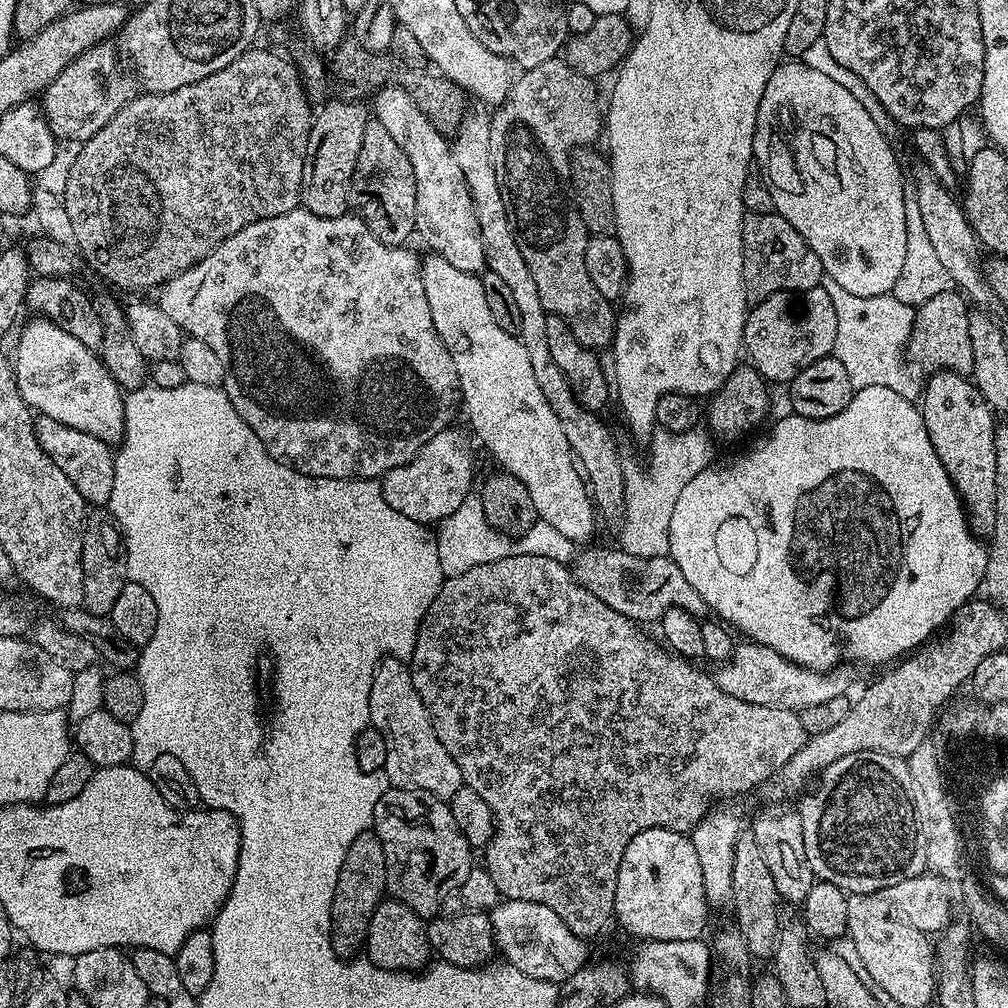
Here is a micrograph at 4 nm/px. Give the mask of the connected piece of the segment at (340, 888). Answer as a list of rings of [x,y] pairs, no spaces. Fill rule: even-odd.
[[[375,831],[358,834],[342,858],[342,870],[338,870],[338,882],[332,899],[332,949],[341,958],[352,958],[365,947],[368,927],[374,910],[386,896],[386,854],[382,854],[382,842]]]

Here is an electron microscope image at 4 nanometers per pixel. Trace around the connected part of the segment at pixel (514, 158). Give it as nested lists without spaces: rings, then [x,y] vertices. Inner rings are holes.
[[[562,58],[523,69],[515,77],[507,98],[491,113],[488,125],[494,178],[498,178],[498,190],[502,194],[507,218],[523,261],[528,264],[534,278],[534,286],[538,288],[538,298],[542,298],[544,311],[562,318],[582,346],[602,350],[611,345],[615,336],[617,313],[613,301],[598,294],[586,269],[585,252],[590,234],[570,193],[574,153],[595,145],[595,140],[602,136],[602,104],[596,101],[596,88],[592,84],[595,83],[589,77],[578,74]]]

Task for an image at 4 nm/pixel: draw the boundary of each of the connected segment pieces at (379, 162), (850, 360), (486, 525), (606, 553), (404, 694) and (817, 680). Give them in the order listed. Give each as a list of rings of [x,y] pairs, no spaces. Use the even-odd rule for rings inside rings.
[[[374,118],[369,119],[366,134],[362,134],[362,150],[354,166],[350,204],[370,230],[384,244],[404,246],[416,232],[416,183],[410,160]]]
[[[825,275],[821,276],[818,286],[825,290],[833,303],[837,315],[833,355],[845,367],[853,391],[883,386],[907,400],[917,401],[922,394],[922,384],[908,372],[905,358],[909,334],[913,330],[915,307],[900,302],[891,293],[872,295],[870,298],[852,295],[848,290],[842,290],[834,278]]]
[[[469,494],[462,502],[462,506],[458,506],[458,510],[454,510],[445,520],[439,521],[434,535],[438,546],[438,562],[442,562],[445,577],[457,576],[474,566],[498,562],[502,558],[513,555],[514,548],[516,552],[554,558],[559,564],[568,564],[574,556],[574,551],[572,552],[574,541],[565,538],[563,534],[558,534],[554,526],[537,522],[532,524],[524,535],[515,537],[515,540],[494,526],[490,526],[490,522],[486,522],[486,514],[482,510],[479,495],[476,494]],[[512,544],[516,546],[512,548]]]
[[[613,546],[596,548],[593,552],[579,556],[575,557],[570,568],[573,578],[590,594],[594,594],[594,598],[606,602],[610,610],[618,610],[618,614],[635,620],[637,625],[645,626],[644,624],[650,623],[651,620],[652,623],[659,622],[662,614],[666,614],[666,610],[671,608],[681,608],[697,618],[709,615],[708,604],[702,602],[698,590],[694,590],[694,586],[686,582],[682,570],[678,570],[678,566],[669,555],[638,558],[619,546]]]
[[[386,656],[374,670],[374,678],[370,686],[370,724],[382,734],[382,742],[386,742],[386,762],[383,771],[388,776],[389,785],[398,788],[421,788],[437,796],[439,800],[451,801],[452,795],[459,788],[465,787],[462,774],[458,770],[458,762],[446,754],[446,746],[438,742],[438,734],[434,734],[434,726],[430,722],[430,714],[412,685],[411,667],[399,656]]]
[[[755,642],[737,643],[732,655],[719,665],[714,672],[714,679],[730,698],[742,698],[742,702],[750,702],[754,706],[774,706],[789,708],[799,713],[809,706],[818,706],[822,702],[830,702],[830,698],[845,695],[852,684],[851,667],[837,666],[827,672],[816,672],[812,668],[804,668],[800,664],[790,662],[786,657]]]

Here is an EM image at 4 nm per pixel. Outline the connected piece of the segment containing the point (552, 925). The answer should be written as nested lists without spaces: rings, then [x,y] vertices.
[[[504,900],[492,909],[490,919],[496,952],[504,952],[503,959],[508,965],[514,970],[522,970],[522,974],[530,974],[530,978],[542,978],[563,985],[579,968],[589,963],[589,941],[573,934],[570,926],[566,926],[566,922],[562,922],[562,918],[558,918],[550,906],[542,906],[538,902]]]

